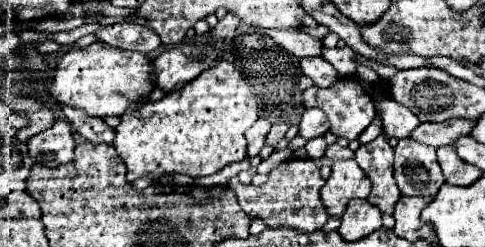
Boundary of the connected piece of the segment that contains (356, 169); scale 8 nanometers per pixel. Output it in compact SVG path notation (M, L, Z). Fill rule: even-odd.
M338 160L332 166L332 176L320 190L320 198L330 216L342 218L350 200L367 199L370 191L371 181L354 160Z

